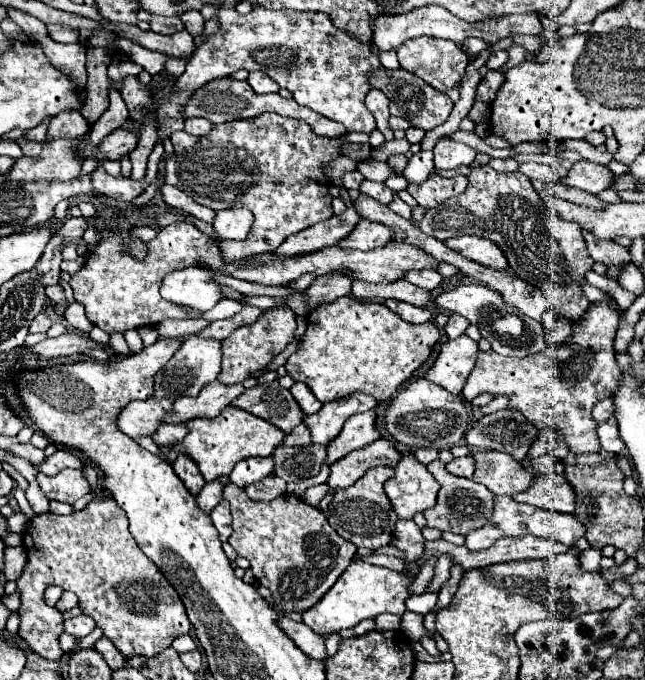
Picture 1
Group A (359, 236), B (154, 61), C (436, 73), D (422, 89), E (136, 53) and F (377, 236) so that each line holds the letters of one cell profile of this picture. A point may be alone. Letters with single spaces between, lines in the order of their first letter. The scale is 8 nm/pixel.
A F
B E
C
D

